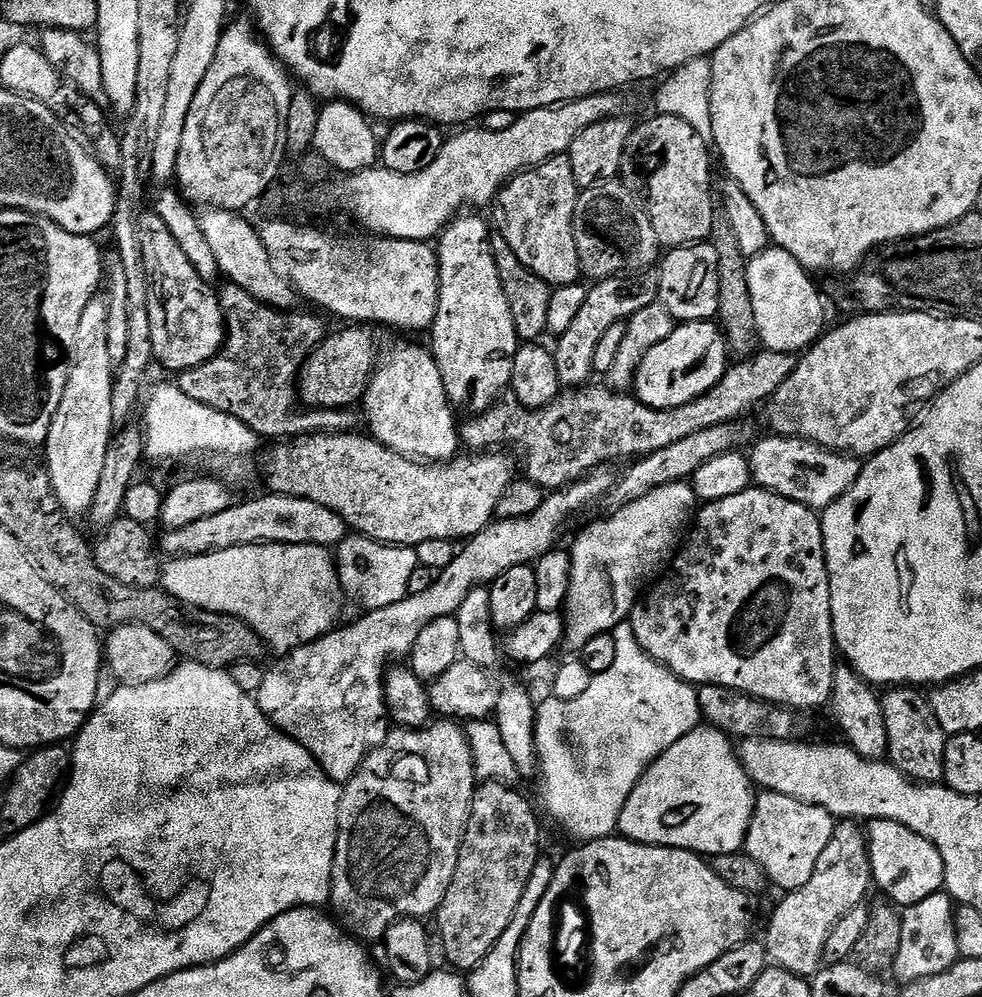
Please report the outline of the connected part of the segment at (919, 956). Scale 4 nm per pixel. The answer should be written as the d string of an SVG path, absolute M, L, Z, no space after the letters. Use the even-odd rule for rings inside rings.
M941 890L922 898L922 902L911 905L904 916L902 950L894 968L905 976L905 981L926 980L942 974L961 959L960 937L958 935L958 908L951 895Z

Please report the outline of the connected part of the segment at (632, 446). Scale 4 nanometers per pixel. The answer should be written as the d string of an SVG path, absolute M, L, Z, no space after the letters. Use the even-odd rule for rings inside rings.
M757 351L755 356L740 358L725 372L722 382L714 386L702 398L694 402L686 402L686 406L673 408L651 408L635 395L617 390L607 383L589 383L587 386L561 391L560 397L544 408L528 408L517 396L505 394L485 412L469 415L468 421L462 424L462 440L472 450L500 450L504 444L513 444L516 448L524 448L524 456L528 459L527 479L535 481L545 490L559 490L568 487L576 480L582 480L596 468L615 465L615 460L643 458L663 450L666 446L674 446L674 442L682 442L682 438L690 438L690 434L698 434L701 430L710 430L710 426L722 426L739 421L739 416L771 400L772 395L794 374L797 357L790 352Z

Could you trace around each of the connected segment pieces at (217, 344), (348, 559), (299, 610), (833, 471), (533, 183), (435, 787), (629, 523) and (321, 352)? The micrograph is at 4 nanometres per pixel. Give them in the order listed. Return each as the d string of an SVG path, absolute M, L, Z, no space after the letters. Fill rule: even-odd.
M154 210L145 211L140 219L140 231L143 232L142 238L143 251L146 258L146 266L149 270L149 306L150 310L150 334L152 338L152 355L157 365L161 364L168 372L179 374L190 370L194 366L202 366L202 362L210 362L210 358L214 358L224 349L226 339L226 321L224 318L224 307L220 305L220 298L217 289L212 289L213 285L209 281L204 280L198 274L198 270L194 270L194 265L190 262L190 258L186 258L182 246L178 246L178 242L174 240L174 234L170 234L170 230L166 228L166 222L162 222L160 215Z
M349 534L337 545L338 576L343 588L356 596L364 608L384 609L408 595L410 578L419 567L417 552L409 545L389 545L367 536Z
M251 544L250 546L238 546L237 548L218 550L217 552L207 552L206 554L198 554L197 556L185 556L183 557L182 564L188 567L188 573L184 576L184 580L188 584L180 584L181 561L172 558L163 565L162 587L165 592L172 593L173 596L178 597L182 601L191 602L196 608L205 608L211 612L221 612L227 616L239 616L240 619L246 621L261 636L265 645L271 651L273 648L274 651L280 652L276 654L287 654L296 648L301 648L318 638L322 638L326 633L337 627L338 620L336 620L336 615L340 612L340 604L336 601L336 564L332 561L332 555L333 553L329 549L319 548L313 544Z
M768 434L765 440L757 442L756 449L750 452L750 463L755 483L759 487L768 492L777 492L780 496L790 498L813 510L826 509L842 494L846 494L846 490L850 490L859 478L862 467L861 461L851 454L823 448L821 444L816 444L812 440L800 440L796 436L777 436L775 434Z
M562 155L518 173L504 185L498 197L498 205L504 211L507 247L533 274L553 286L578 284L582 280L576 241L576 204L581 191L571 159Z
M440 718L429 724L427 728L396 726L389 731L387 738L366 757L356 775L348 779L340 793L340 833L336 843L336 857L332 871L330 908L347 931L361 941L376 940L376 942L380 942L388 935L388 928L399 920L435 917L439 913L442 902L454 882L454 874L460 865L460 851L464 845L464 836L468 832L468 823L472 817L472 803L476 797L477 787L475 754L472 753L471 742L465 729L459 723L448 718Z
M691 483L663 484L650 490L642 498L619 505L613 512L616 512L613 516L608 516L605 520L590 525L573 542L572 548L570 547L573 583L568 592L566 605L566 644L567 647L570 646L576 650L583 650L591 640L602 634L615 633L616 627L631 617L642 596L640 587L644 583L647 585L655 581L671 565L697 515L698 497Z
M356 322L351 326L344 326L341 332L336 332L333 336L332 333L325 335L323 342L312 352L312 357L300 372L298 391L305 405L348 410L363 401L378 363L376 340L368 328L371 327Z

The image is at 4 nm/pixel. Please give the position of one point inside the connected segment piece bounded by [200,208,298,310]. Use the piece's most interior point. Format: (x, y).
(242, 255)

